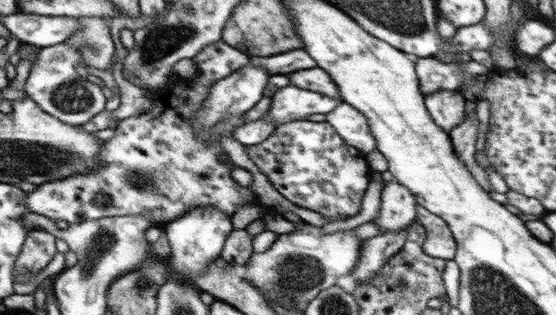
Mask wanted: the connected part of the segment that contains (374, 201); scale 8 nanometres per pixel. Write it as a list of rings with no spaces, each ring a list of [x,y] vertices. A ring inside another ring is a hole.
[[[372,172],[370,175],[366,192],[363,194],[361,200],[361,209],[355,217],[348,217],[347,219],[340,219],[339,221],[329,222],[320,228],[324,235],[333,234],[340,230],[352,230],[361,224],[366,224],[374,220],[378,214],[381,205],[381,183],[385,183],[380,172]]]

